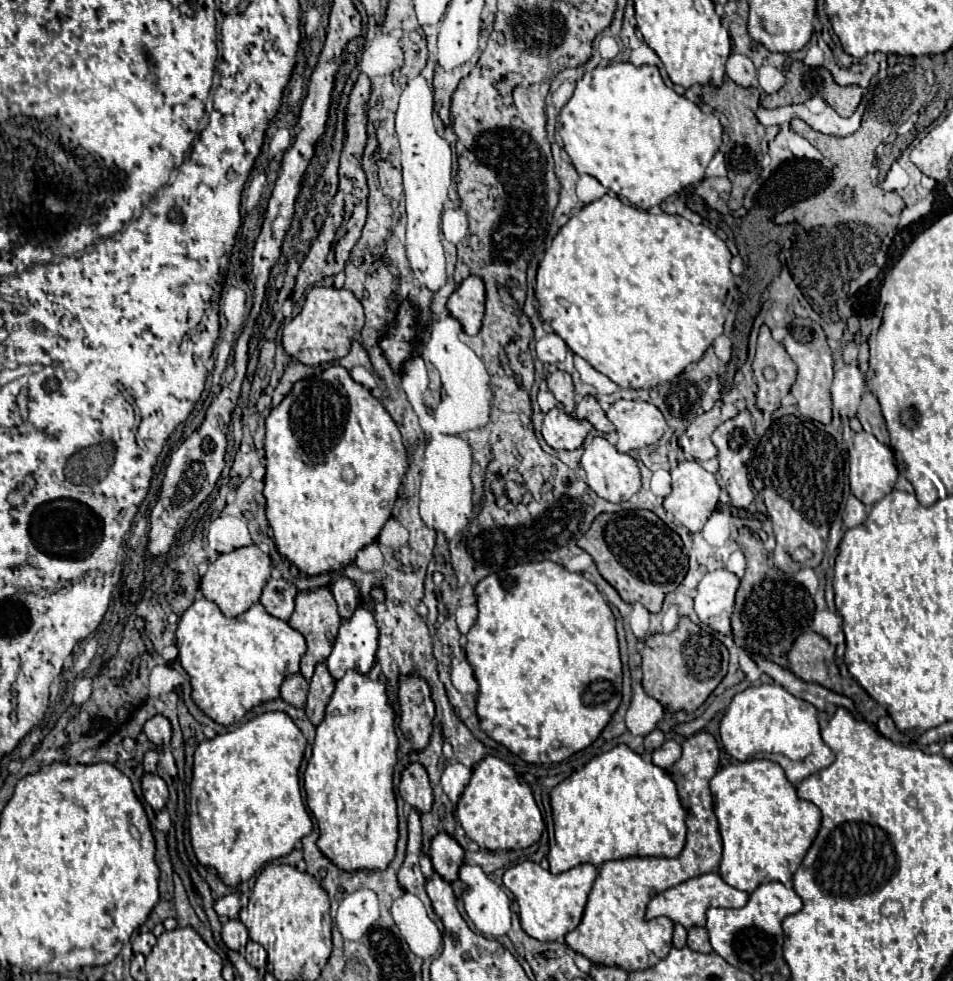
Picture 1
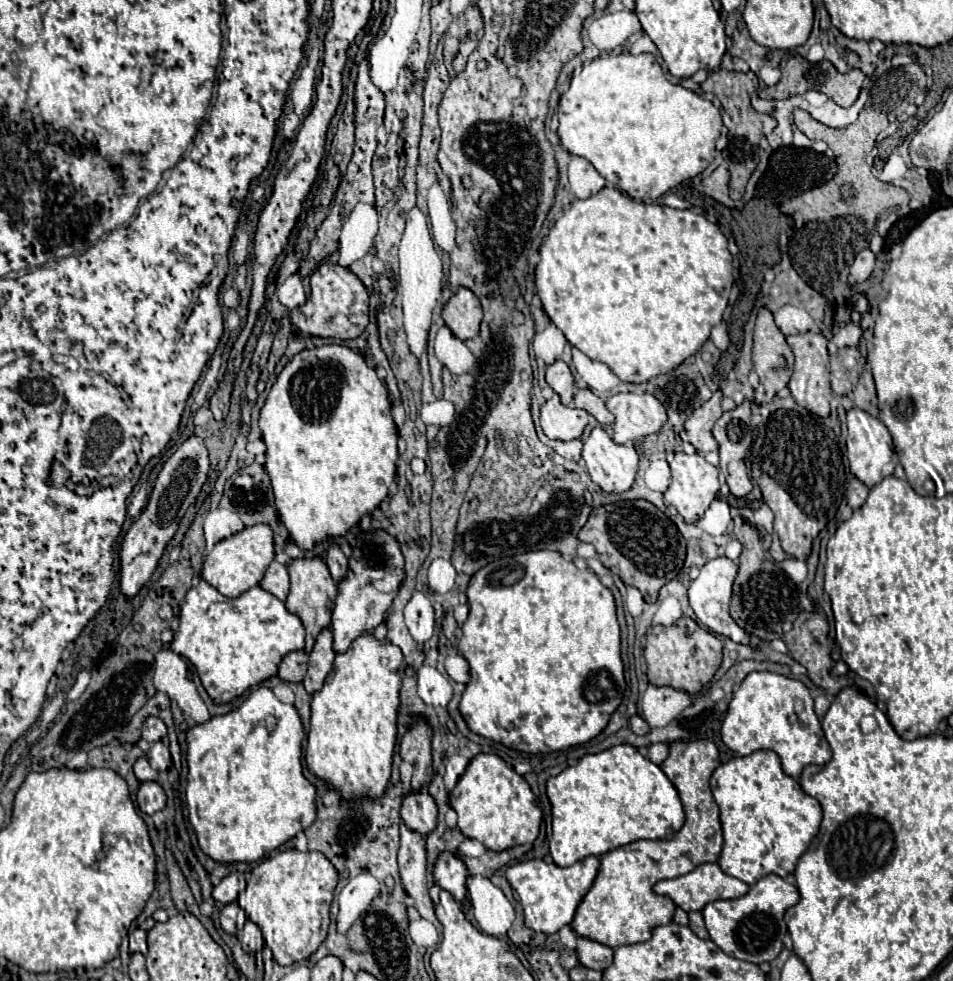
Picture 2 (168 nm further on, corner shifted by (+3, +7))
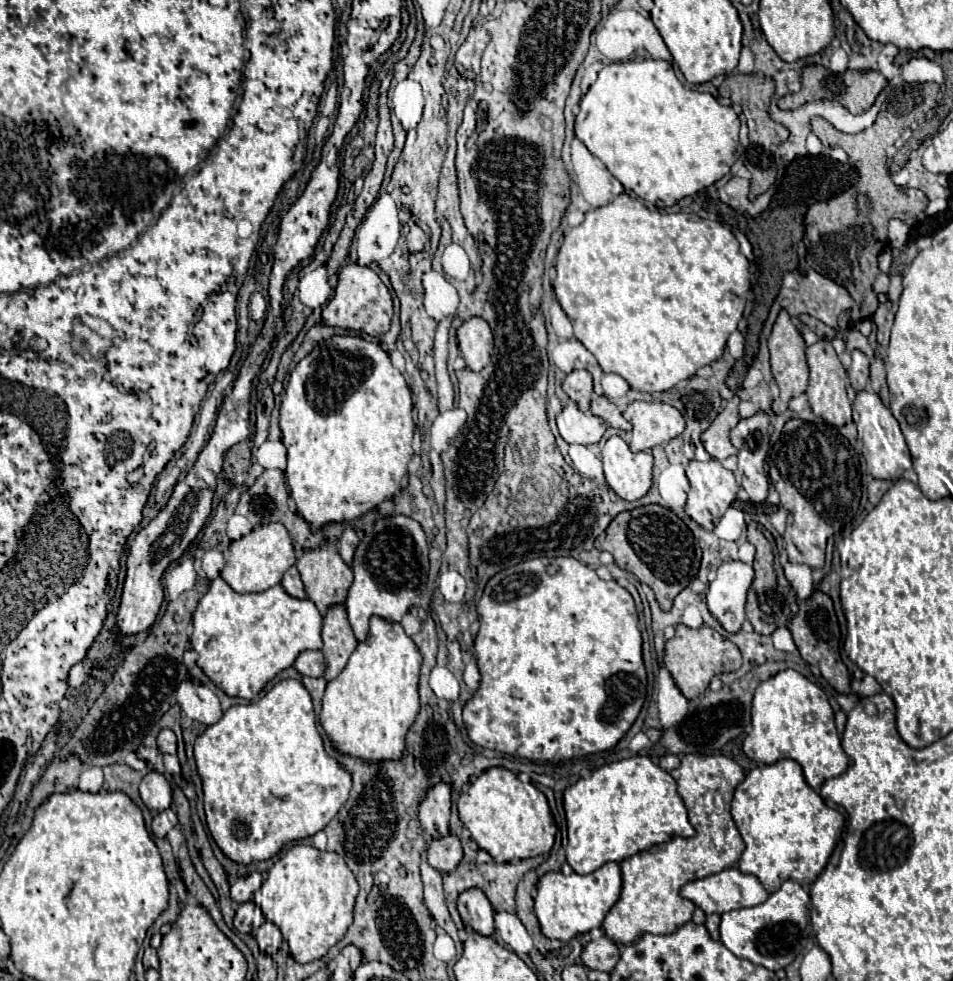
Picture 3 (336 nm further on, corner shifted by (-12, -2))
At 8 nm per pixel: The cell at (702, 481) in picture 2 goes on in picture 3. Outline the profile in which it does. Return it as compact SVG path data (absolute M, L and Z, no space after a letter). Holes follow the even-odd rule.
M711 458L709 462L697 462L691 460L687 466L687 478L691 482L691 490L687 494L687 504L685 504L685 512L705 530L713 530L719 522L719 518L725 514L725 510L731 506L731 502L737 496L737 482L733 472L729 472L727 468L723 468L723 464L715 458Z

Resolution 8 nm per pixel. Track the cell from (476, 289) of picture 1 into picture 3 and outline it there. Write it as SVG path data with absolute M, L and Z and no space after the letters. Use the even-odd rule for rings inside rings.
M479 316L465 320L457 328L457 342L459 342L461 356L465 358L471 370L477 372L489 364L489 358L493 352L493 332L487 320Z

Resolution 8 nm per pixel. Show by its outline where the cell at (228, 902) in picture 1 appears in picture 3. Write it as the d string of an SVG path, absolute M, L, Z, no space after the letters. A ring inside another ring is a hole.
M258 872L239 877L239 880L231 886L231 900L237 904L249 902L251 896L261 887L262 883L263 877Z

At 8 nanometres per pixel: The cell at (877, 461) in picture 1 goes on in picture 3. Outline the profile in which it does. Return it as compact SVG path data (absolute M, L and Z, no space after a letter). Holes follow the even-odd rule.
M871 390L859 392L853 406L859 412L857 430L859 430L859 436L863 440L863 456L867 460L867 472L873 478L879 478L879 480L901 478L903 472L909 470L913 464L911 464L911 454L909 454L909 448L907 448L907 442L903 438L903 432L901 432L897 420L889 412L889 408L883 406L879 396Z

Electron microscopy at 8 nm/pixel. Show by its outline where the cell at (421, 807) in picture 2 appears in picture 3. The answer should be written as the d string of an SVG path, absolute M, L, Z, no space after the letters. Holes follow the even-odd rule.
M449 832L447 838L431 838L427 844L427 860L439 872L453 870L463 858L463 850L459 838Z

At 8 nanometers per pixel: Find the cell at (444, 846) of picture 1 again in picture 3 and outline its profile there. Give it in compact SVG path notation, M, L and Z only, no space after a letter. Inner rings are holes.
M463 890L463 894L459 894L457 898L457 910L463 924L485 936L493 934L493 906L491 902L487 902L483 890Z

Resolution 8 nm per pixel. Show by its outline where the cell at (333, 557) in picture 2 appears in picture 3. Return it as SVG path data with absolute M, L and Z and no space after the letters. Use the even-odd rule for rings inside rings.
M347 526L345 532L343 532L343 536L339 538L339 554L341 554L341 558L343 558L343 562L347 566L353 564L353 554L357 550L357 544L359 544L359 538L357 538L355 530Z

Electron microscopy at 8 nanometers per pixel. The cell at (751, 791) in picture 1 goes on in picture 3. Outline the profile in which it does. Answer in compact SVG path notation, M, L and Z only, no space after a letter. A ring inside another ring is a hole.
M795 760L753 768L733 792L731 814L745 842L739 870L755 876L767 892L779 890L785 880L811 884L823 872L845 822L837 810L825 806L821 796L807 786Z

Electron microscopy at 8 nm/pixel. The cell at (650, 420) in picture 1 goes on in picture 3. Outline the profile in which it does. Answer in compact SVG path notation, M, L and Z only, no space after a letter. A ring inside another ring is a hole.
M631 402L623 416L633 424L633 438L629 442L633 452L645 452L657 444L667 444L685 428L681 412L665 402Z

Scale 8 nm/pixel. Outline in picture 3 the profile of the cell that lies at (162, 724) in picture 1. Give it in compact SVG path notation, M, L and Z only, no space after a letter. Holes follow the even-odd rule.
M163 728L159 732L159 736L157 736L157 746L159 746L161 752L171 752L173 754L175 748L177 748L177 736L175 736L175 732L169 730L169 728Z

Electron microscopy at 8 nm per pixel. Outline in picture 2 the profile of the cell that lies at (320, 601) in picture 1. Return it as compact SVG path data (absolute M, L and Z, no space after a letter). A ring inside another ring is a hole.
M310 557L310 559L292 559L288 565L288 573L290 573L290 593L286 599L286 607L296 613L306 629L306 647L304 651L310 653L316 635L330 625L330 615L332 615L332 605L336 601L336 581L332 579L328 565L322 557Z

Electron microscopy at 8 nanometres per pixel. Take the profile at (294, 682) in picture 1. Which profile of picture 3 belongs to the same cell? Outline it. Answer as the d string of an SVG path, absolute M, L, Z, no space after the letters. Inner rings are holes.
M305 650L299 654L299 658L295 660L293 668L309 678L319 678L323 676L325 664L323 664L323 654L319 650Z

